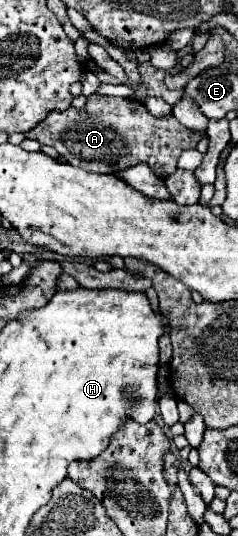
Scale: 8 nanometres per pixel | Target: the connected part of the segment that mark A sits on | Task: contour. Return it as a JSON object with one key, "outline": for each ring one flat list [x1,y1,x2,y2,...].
{"outline":[[86,97,84,109,50,111,46,119,26,133,28,139,40,139,40,145,54,147,74,167,92,173,120,173,126,167,146,163,158,177,168,177,176,171,176,161,182,151,196,149,204,131,192,131,172,117,154,117,144,103,126,97]]}

